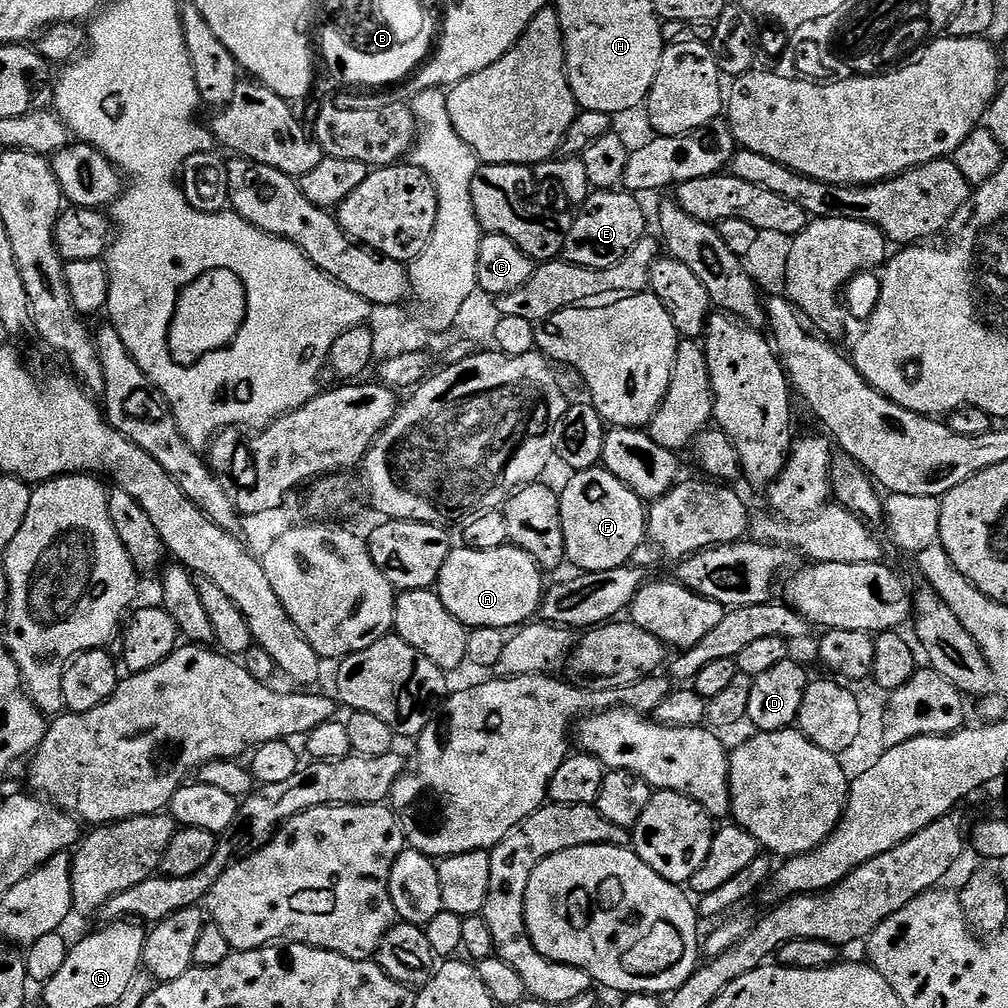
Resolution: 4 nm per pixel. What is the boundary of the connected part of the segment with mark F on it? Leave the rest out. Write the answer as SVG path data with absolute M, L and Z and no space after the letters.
M603 466L577 471L560 497L560 521L567 563L581 573L605 572L625 567L634 550L646 540L646 504Z

